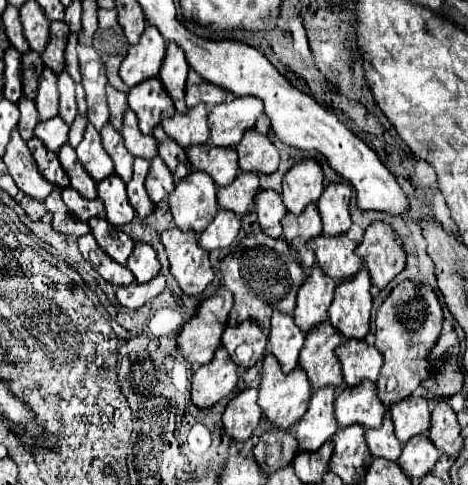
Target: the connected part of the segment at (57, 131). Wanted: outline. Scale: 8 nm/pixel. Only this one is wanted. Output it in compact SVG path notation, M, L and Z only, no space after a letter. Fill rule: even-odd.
M61 117L39 121L35 127L35 137L41 139L43 145L53 153L57 153L59 147L67 143L67 133L69 133L69 125Z

